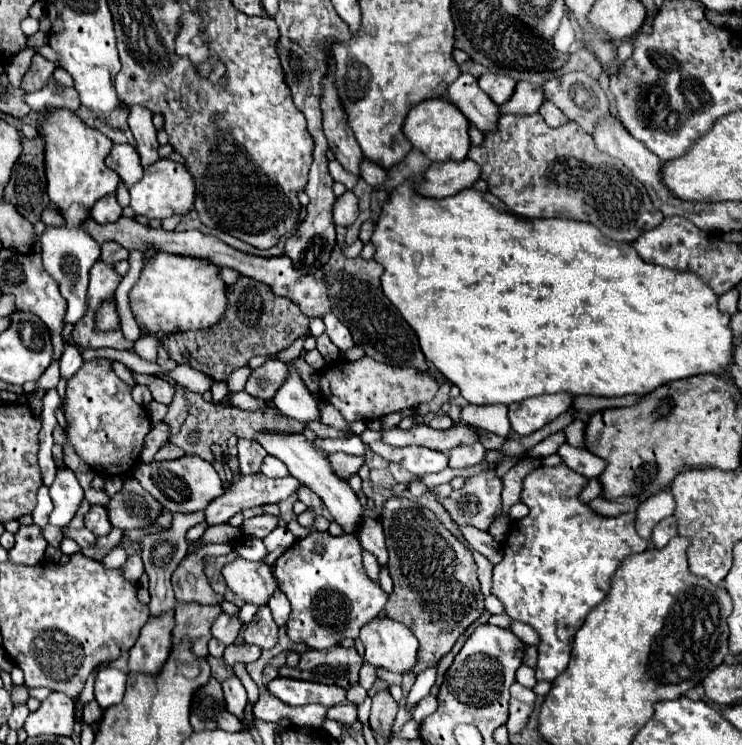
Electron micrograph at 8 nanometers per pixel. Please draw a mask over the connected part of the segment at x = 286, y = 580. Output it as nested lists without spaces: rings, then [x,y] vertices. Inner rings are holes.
[[[312,532],[306,538],[294,542],[274,564],[274,576],[278,580],[278,588],[286,594],[292,604],[292,614],[286,622],[286,632],[292,642],[302,642],[312,650],[328,650],[336,646],[344,636],[358,638],[360,628],[374,618],[384,606],[388,596],[378,582],[374,582],[362,564],[362,546],[356,536],[342,534],[330,536],[328,532]],[[316,544],[322,544],[324,552],[316,552]]]

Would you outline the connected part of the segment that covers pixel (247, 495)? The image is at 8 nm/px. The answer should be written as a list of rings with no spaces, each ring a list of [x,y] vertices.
[[[262,472],[252,474],[252,476],[240,476],[232,480],[232,484],[226,486],[226,492],[216,498],[210,506],[206,506],[204,516],[206,524],[222,524],[228,522],[234,514],[254,508],[254,506],[264,506],[264,504],[278,504],[280,500],[286,500],[300,488],[300,480],[286,476],[286,478],[266,478]]]

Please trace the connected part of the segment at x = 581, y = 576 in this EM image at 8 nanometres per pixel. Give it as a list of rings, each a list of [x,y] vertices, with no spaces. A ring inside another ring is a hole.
[[[540,466],[524,478],[520,502],[530,508],[530,514],[516,522],[508,534],[508,540],[502,544],[504,558],[494,566],[494,586],[492,594],[504,604],[506,614],[520,622],[530,624],[538,630],[538,664],[536,678],[552,682],[558,674],[562,674],[570,662],[570,646],[574,634],[582,628],[580,624],[586,620],[590,610],[594,610],[608,594],[614,572],[622,566],[622,560],[630,554],[644,552],[648,548],[648,540],[640,538],[634,528],[636,514],[620,514],[616,518],[604,518],[594,514],[586,504],[578,500],[578,494],[586,478],[570,470],[568,466]]]

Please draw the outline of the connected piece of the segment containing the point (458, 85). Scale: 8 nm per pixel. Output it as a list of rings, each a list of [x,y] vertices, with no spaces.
[[[460,74],[446,90],[446,100],[452,102],[476,128],[488,132],[496,126],[500,112],[498,106],[480,90],[476,76]]]

